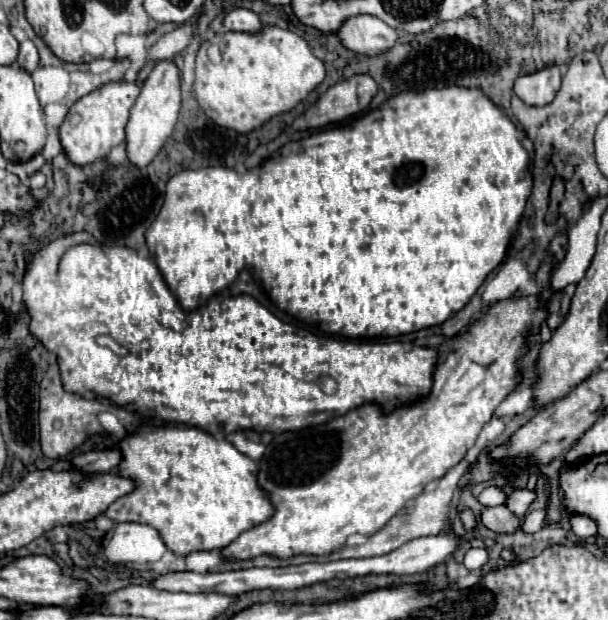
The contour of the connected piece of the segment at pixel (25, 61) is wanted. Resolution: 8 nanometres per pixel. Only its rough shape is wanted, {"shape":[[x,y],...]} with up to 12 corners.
{"shape":[[30,39],[20,43],[16,63],[28,73],[38,65],[38,51]]}

